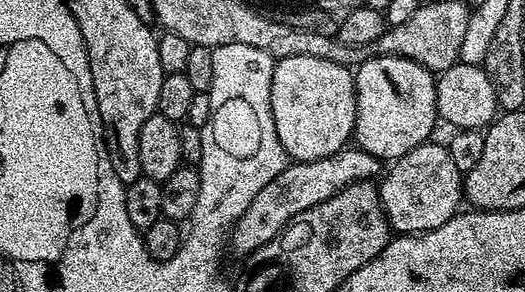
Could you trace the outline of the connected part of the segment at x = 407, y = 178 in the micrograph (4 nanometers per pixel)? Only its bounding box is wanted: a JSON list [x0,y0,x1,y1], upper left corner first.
[377,142,464,235]

